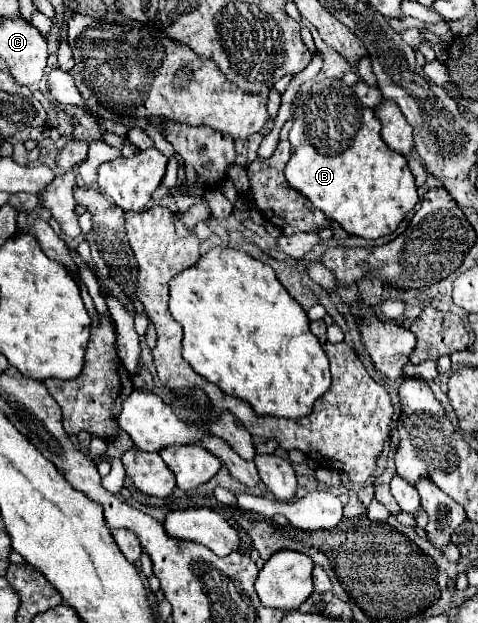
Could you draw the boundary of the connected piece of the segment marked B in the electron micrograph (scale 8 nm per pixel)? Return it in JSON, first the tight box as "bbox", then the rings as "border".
{"bbox":[286,79,418,239],"border":[[[340,79],[312,83],[312,87],[300,93],[294,101],[294,125],[290,129],[292,157],[286,165],[286,181],[292,189],[308,197],[330,221],[336,221],[346,233],[362,239],[390,235],[402,223],[404,215],[418,203],[414,175],[408,169],[406,159],[382,141],[380,129],[382,125],[372,109],[360,105],[352,89]]]}

